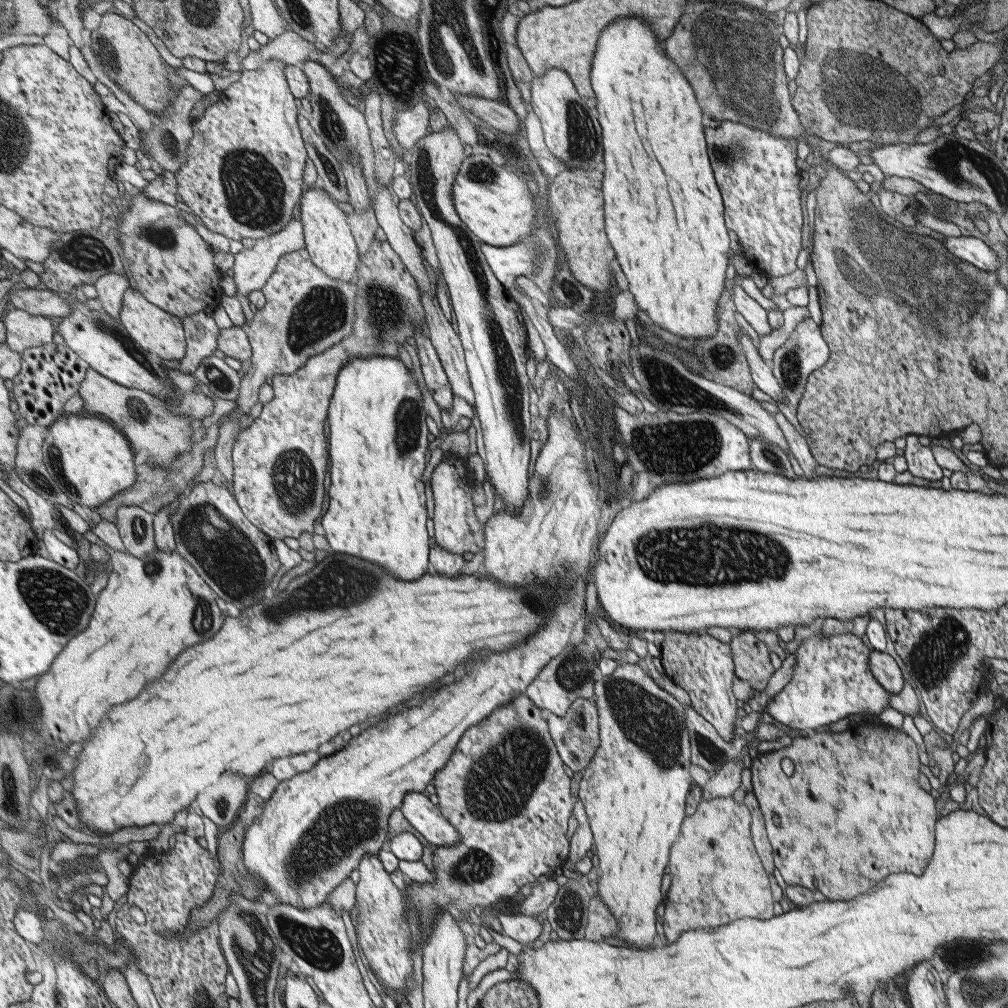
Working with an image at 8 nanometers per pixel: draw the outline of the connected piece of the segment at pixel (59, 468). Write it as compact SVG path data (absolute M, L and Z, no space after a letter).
M85 411L79 414L67 413L47 429L49 435L44 443L47 465L61 478L65 492L76 503L90 509L100 507L110 502L120 492L132 488L138 482L136 452L128 435L112 421L92 415Z

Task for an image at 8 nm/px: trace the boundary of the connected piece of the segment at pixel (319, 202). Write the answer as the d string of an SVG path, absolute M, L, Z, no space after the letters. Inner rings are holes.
M319 185L309 191L305 191L300 204L299 213L305 224L307 236L307 249L311 252L314 262L322 267L330 276L350 282L355 281L354 270L359 261L359 252L356 248L351 216L340 208L330 192Z

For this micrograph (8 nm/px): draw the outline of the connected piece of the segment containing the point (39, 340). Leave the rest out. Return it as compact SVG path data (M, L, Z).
M13 309L5 320L9 328L9 345L24 354L28 348L40 347L54 342L56 328L48 316L30 314L24 309Z

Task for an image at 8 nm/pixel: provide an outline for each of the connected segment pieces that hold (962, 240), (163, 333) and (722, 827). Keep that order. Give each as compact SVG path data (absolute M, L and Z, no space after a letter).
M946 237L943 241L950 254L965 260L965 264L983 271L996 271L1000 260L996 252L976 237Z
M134 287L126 293L121 316L130 334L151 354L166 360L182 360L188 354L188 336L184 328L184 319L154 304L146 295Z
M727 796L726 798L710 798L709 800L702 799L697 807L696 813L690 815L690 817L685 816L680 834L670 849L669 869L670 882L668 882L668 892L671 895L666 901L663 924L664 936L666 936L669 944L678 940L682 933L696 928L716 928L717 926L722 926L723 924L728 924L730 921L740 920L741 918L768 919L774 916L774 912L770 912L770 910L766 908L766 906L772 904L772 894L770 894L770 886L768 886L768 876L766 876L766 872L762 870L762 864L760 864L760 860L758 860L758 856L756 856L756 848L754 848L754 844L752 844L752 836L750 836L750 812L748 812L745 803L736 803L732 796Z

